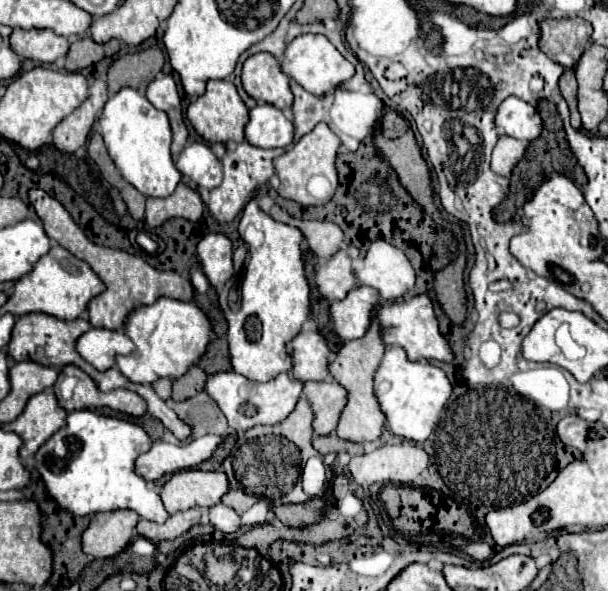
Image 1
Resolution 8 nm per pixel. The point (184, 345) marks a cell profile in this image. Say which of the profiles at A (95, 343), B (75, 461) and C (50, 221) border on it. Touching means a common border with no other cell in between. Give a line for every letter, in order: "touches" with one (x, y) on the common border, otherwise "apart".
A: touches (128, 353)
B: apart
C: touches (153, 303)

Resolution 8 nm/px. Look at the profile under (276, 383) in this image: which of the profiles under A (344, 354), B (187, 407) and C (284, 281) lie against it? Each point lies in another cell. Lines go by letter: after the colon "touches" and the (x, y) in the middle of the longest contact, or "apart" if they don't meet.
A: apart
B: touches (219, 409)
C: touches (256, 379)

